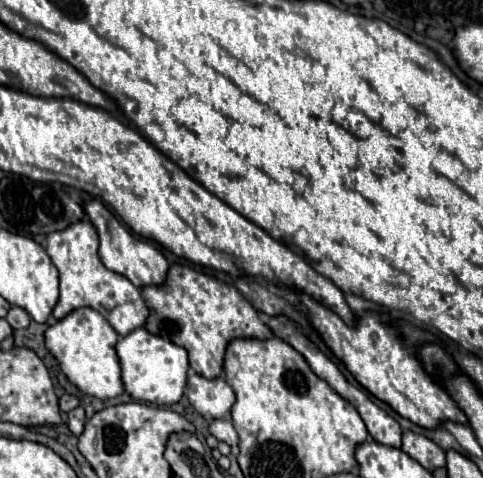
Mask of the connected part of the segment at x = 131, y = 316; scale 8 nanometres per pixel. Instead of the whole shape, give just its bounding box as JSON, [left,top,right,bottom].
[46,220,148,336]

